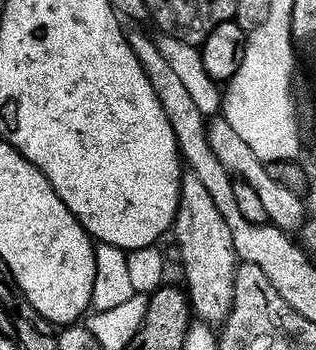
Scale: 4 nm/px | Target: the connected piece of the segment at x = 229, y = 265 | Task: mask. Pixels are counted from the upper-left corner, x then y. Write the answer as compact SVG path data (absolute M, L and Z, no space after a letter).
M192 173L182 174L181 194L177 197L177 216L173 218L171 235L177 238L177 251L181 254L181 267L185 270L183 287L189 297L192 314L208 325L224 323L231 309L239 260L223 213L211 199L207 185Z

